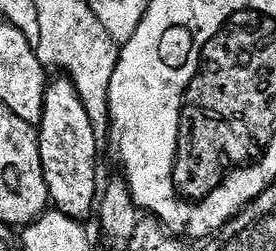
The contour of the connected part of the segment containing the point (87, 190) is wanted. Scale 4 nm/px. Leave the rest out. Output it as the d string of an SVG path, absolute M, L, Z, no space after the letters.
M57 74L46 83L43 94L43 114L35 125L37 130L37 145L39 146L39 162L43 166L43 182L47 182L49 204L54 209L69 215L71 219L84 221L88 212L92 213L95 201L99 196L99 180L97 184L97 144L99 137L93 133L91 118L87 118L87 110L83 110L83 102L75 94L72 84L64 75Z

